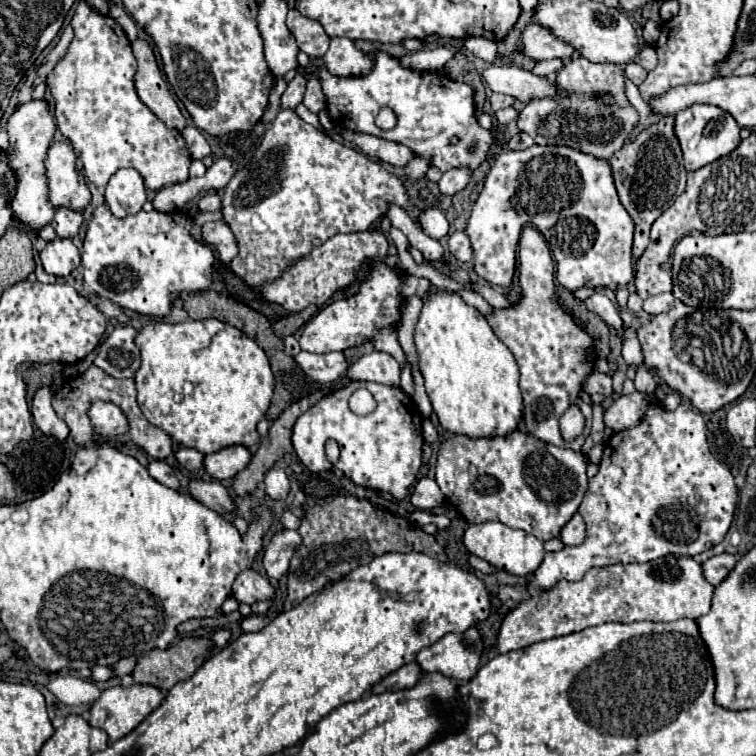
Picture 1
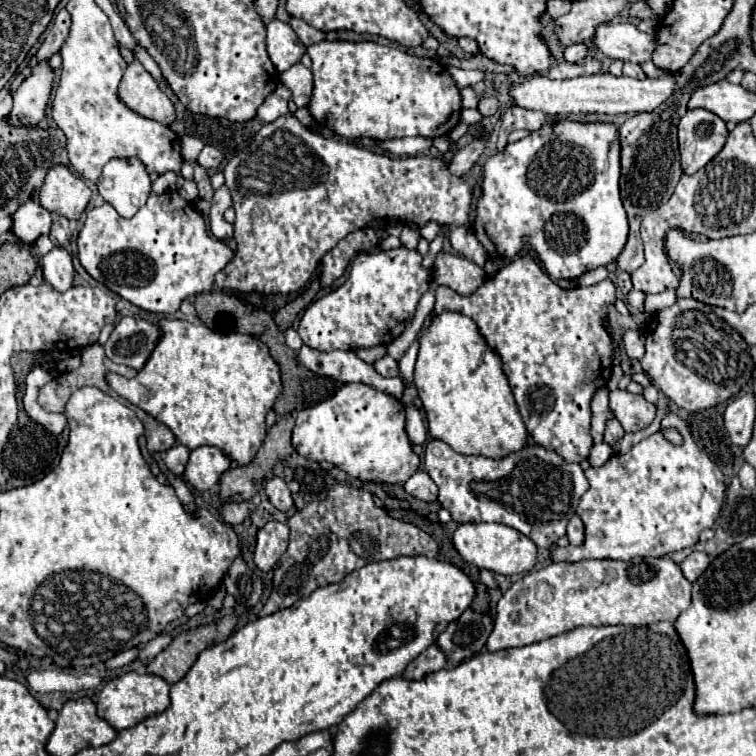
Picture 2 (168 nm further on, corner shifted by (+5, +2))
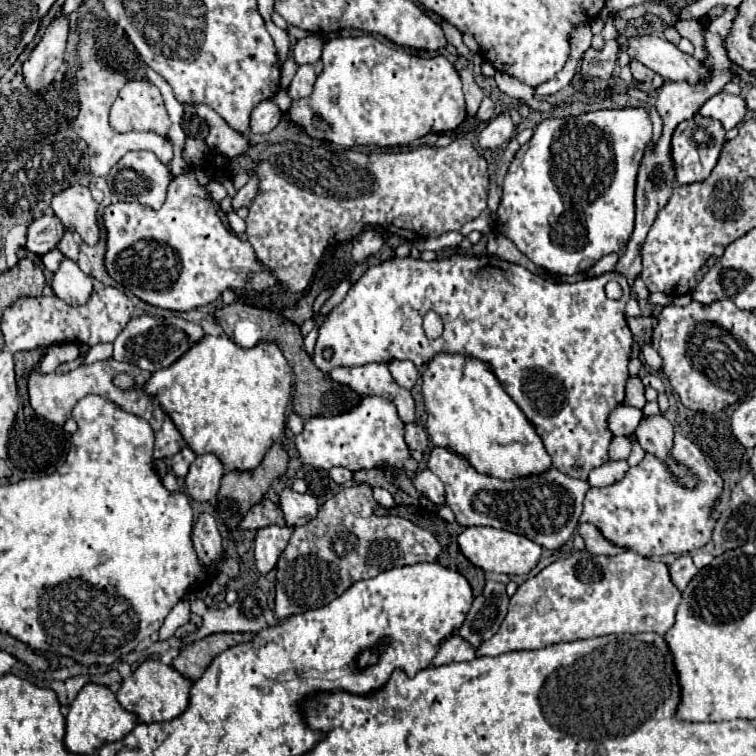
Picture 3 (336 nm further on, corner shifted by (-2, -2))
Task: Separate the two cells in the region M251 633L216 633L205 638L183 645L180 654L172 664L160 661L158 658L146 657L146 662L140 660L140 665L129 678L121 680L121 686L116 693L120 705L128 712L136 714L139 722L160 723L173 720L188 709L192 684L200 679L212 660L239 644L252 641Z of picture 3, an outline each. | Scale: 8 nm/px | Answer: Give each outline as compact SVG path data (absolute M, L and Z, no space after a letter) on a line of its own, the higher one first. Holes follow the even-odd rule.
M251 633L210 634L210 636L188 645L183 645L180 654L174 658L171 666L194 683L201 678L218 654L225 652L232 646L250 642L252 639Z
M146 657L146 659L146 662L140 660L140 665L129 678L121 680L120 688L115 692L118 701L125 710L136 714L139 722L160 723L173 720L188 709L193 682L171 664L164 663L158 658Z

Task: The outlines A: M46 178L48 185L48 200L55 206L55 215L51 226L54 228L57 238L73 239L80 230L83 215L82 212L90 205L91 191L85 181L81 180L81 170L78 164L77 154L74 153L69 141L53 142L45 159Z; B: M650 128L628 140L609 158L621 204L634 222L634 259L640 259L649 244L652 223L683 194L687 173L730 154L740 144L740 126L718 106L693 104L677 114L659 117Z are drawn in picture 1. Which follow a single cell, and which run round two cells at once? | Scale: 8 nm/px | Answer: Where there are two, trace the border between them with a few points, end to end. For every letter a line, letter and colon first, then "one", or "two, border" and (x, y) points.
A: two, border (55, 208), (69, 207), (81, 213)
B: two, border (673, 115), (673, 130), (681, 149), (683, 166), (687, 172)

